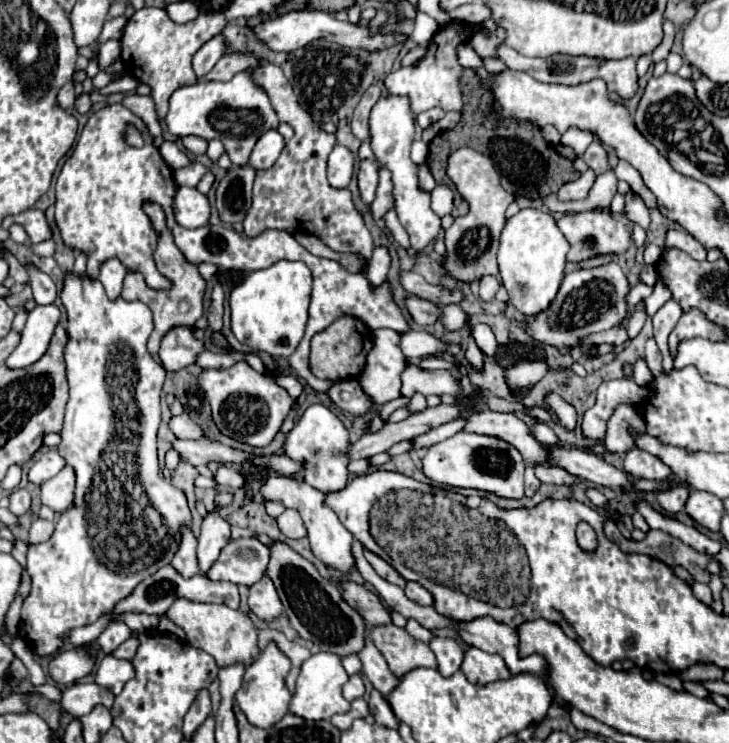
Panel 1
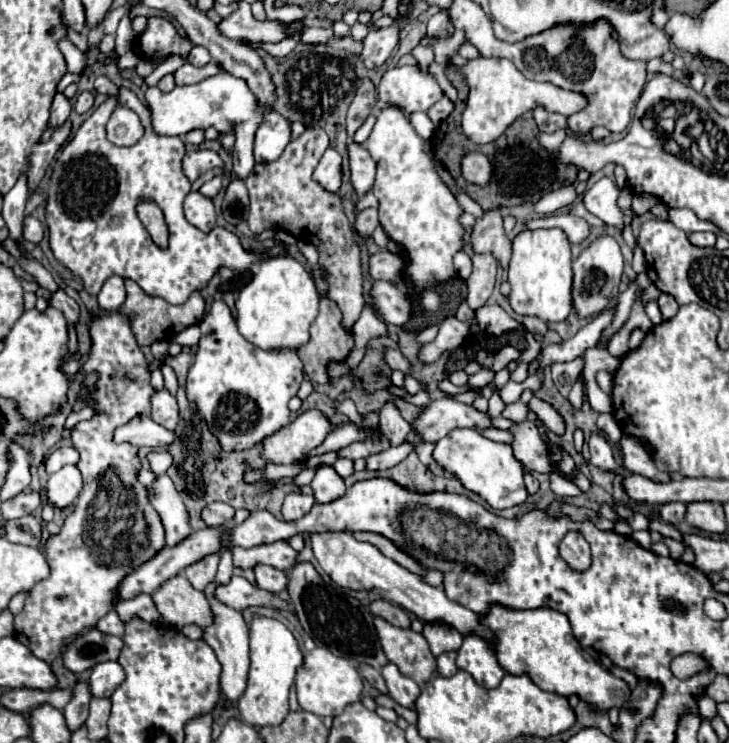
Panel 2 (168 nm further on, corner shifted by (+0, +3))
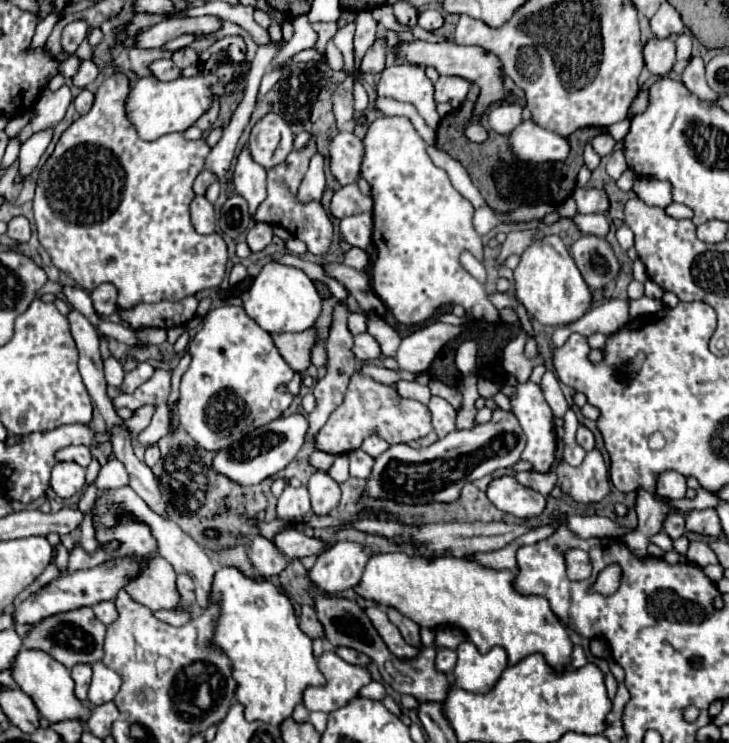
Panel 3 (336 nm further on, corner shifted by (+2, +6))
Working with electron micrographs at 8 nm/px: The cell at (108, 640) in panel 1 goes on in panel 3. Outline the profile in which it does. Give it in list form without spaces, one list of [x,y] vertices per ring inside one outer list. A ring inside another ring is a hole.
[[[98,602],[98,604],[92,606],[92,610],[94,610],[96,618],[98,618],[102,624],[106,624],[106,626],[118,618],[118,612],[116,612],[114,602]]]

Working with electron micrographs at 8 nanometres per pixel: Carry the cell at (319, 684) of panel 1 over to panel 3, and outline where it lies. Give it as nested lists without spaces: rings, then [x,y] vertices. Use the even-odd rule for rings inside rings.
[[[324,652],[318,658],[318,668],[326,678],[326,686],[308,688],[304,692],[304,706],[320,712],[334,712],[350,698],[356,698],[360,688],[372,682],[372,676],[366,668],[344,662],[336,652]]]

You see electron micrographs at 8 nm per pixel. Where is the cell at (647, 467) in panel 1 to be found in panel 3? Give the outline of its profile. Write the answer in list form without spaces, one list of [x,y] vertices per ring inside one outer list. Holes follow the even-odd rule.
[[[662,472],[658,476],[658,486],[656,486],[658,494],[678,500],[686,496],[686,478],[678,472]]]

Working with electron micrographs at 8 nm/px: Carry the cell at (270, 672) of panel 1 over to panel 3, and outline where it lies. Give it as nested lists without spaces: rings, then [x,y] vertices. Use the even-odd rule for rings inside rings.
[[[222,566],[214,572],[212,590],[208,598],[210,606],[218,606],[220,614],[214,624],[214,634],[210,646],[222,650],[232,662],[232,674],[238,682],[236,700],[244,704],[244,714],[250,722],[260,720],[272,726],[280,726],[286,718],[292,716],[294,708],[302,702],[302,694],[308,686],[324,686],[326,678],[316,666],[312,656],[312,640],[300,630],[298,618],[292,606],[290,596],[280,586],[278,580],[272,578],[250,578],[242,570],[234,566]]]

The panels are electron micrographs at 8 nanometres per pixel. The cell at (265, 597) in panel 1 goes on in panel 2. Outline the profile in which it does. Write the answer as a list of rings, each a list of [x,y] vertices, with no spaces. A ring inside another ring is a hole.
[[[256,565],[254,573],[256,573],[256,585],[264,591],[278,595],[286,587],[284,571],[278,571],[278,569],[268,567],[268,565]]]

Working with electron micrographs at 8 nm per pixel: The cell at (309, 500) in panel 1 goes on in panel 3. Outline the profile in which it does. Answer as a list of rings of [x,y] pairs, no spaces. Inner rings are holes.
[[[336,542],[328,552],[318,556],[316,564],[308,570],[308,578],[312,586],[326,594],[354,588],[362,578],[370,554],[358,542]]]

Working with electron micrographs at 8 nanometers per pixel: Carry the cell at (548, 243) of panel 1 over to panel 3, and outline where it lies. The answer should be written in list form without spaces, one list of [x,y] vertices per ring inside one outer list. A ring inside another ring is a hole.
[[[546,236],[542,240],[536,240],[524,250],[518,268],[514,270],[514,282],[518,300],[540,324],[562,326],[576,322],[592,306],[592,290],[584,282],[570,252],[558,236]]]

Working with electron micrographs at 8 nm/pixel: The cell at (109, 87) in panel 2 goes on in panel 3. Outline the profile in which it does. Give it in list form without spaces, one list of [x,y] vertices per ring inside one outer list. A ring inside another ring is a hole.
[[[82,60],[78,66],[78,72],[72,78],[72,84],[78,88],[86,88],[90,82],[94,82],[98,76],[98,66],[94,64],[94,60]]]

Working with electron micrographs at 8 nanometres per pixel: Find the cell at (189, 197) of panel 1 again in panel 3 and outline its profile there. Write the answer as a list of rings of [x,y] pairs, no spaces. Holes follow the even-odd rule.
[[[196,196],[190,204],[190,214],[192,214],[192,226],[196,228],[198,234],[212,234],[216,228],[216,218],[214,218],[214,208],[204,196]]]

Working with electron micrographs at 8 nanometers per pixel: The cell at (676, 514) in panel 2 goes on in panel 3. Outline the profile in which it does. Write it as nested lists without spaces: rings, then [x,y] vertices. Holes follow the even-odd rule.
[[[668,514],[666,520],[664,520],[664,532],[666,532],[672,540],[684,536],[684,532],[686,532],[686,530],[684,530],[684,516],[680,516],[680,514]]]

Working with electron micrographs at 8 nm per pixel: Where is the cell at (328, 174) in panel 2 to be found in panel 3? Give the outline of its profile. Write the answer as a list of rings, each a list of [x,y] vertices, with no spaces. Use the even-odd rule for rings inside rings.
[[[314,154],[310,158],[308,172],[298,188],[298,200],[300,202],[312,202],[320,200],[326,188],[326,178],[324,178],[324,158],[320,154]]]

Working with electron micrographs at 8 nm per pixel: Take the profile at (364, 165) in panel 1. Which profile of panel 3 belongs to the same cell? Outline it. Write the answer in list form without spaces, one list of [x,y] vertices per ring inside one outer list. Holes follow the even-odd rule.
[[[340,132],[336,138],[332,138],[328,152],[330,152],[330,170],[334,178],[342,186],[356,182],[360,174],[360,162],[364,156],[362,140],[352,132]]]

